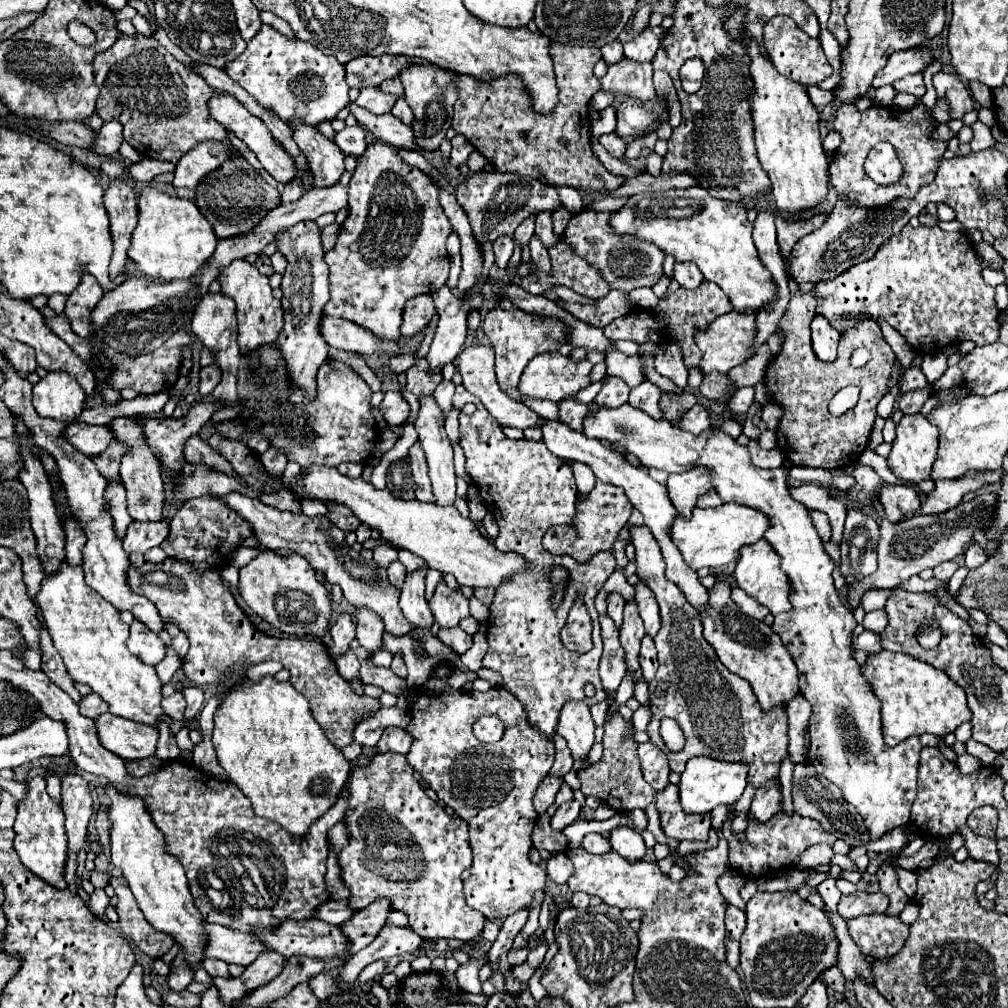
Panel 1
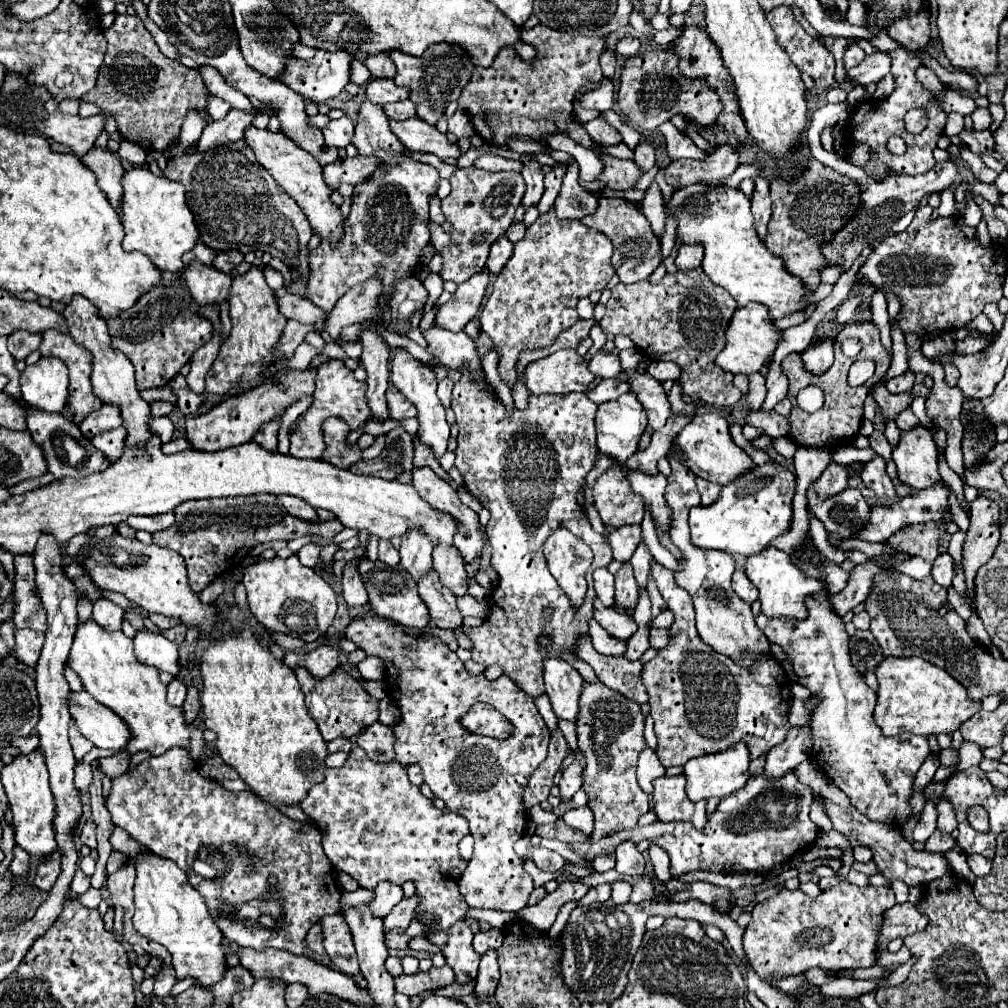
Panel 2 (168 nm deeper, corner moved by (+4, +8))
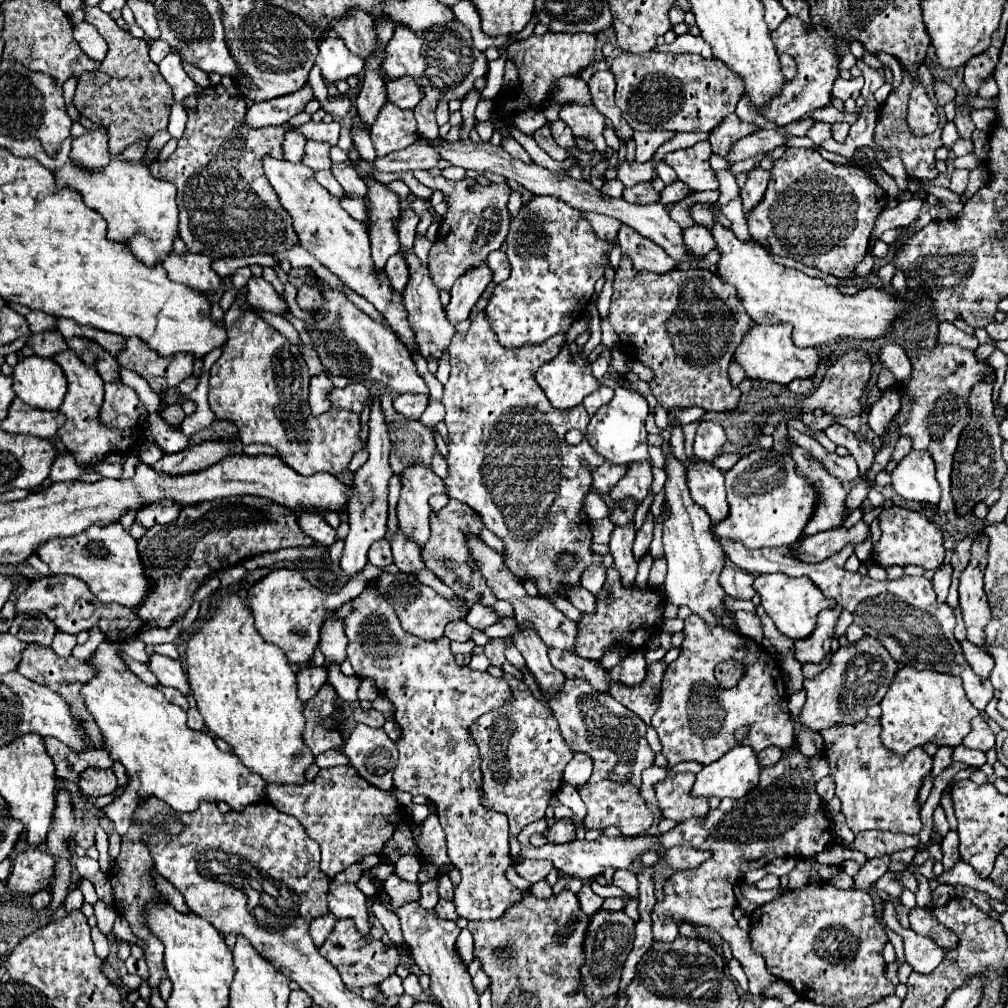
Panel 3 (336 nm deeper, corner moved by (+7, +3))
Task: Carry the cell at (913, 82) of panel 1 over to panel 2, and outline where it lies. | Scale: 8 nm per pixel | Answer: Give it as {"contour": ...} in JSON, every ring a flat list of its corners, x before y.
{"contour":[[921,66,921,68,917,68,915,76,917,76,917,80,919,80,927,90,931,90,931,92,939,92,939,90,943,90,943,84,939,82,939,78,935,76,933,70]]}

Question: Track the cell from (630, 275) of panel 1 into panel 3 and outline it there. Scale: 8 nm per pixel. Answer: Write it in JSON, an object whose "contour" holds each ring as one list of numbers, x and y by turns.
{"contour":[[620,227,618,243,622,253,634,261,634,269,638,271,648,269,652,273,668,273,678,267,678,261,668,257,668,253,664,253,664,249,660,249,656,243,640,237,640,233,636,233,632,227]]}

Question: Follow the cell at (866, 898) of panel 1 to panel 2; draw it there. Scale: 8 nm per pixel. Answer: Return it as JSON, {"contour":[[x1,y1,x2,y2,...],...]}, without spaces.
{"contour":[[841,882,831,890,825,890,819,898,811,900,801,890,781,890,773,898,759,902,751,912,751,922,743,934,743,950,751,968,759,974,763,982,777,982,787,976,803,974,813,966,821,966,825,970,841,972,855,968,869,968,875,962,875,940,879,932,879,916,883,910,895,904,895,894,891,888,877,886,853,886,849,882]]}

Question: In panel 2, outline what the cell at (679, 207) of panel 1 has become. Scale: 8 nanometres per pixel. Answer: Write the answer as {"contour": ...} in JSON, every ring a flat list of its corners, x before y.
{"contour":[[691,186,673,192,665,210,677,220,677,240,687,246,701,246,705,250,703,272,713,284,725,288,739,306,747,306,751,300,767,306,773,318,797,312,803,308,801,298,809,292,803,288,801,280,791,276,783,260,771,254,759,240,753,228,753,214,749,200,739,188,729,186]]}

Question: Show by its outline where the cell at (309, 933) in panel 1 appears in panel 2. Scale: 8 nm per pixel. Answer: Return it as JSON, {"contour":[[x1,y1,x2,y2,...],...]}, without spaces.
{"contour":[[341,914,323,916,319,920,319,924,321,924,321,930,323,930,325,952,331,958,333,968,343,970,349,976,359,974,359,964,357,964,353,938,351,938,351,932,349,932,343,916]]}

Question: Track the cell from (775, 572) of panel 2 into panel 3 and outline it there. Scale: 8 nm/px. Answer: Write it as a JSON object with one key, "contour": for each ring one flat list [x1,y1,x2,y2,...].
{"contour":[[768,573,768,575,758,575,754,581,754,589,760,593,762,597,762,607,766,609,766,613,770,615,770,619,774,621,776,629,790,637,790,639,806,639,812,635,812,631,816,629,816,619,818,613,824,609,834,609,836,601,828,599,822,595,822,591,808,579,808,577,788,577,784,573]]}

